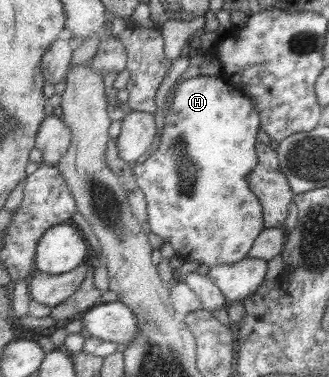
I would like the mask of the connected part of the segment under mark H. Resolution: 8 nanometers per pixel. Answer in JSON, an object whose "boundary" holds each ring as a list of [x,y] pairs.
{"boundary":[[[199,75],[198,77],[186,79],[186,81],[182,81],[182,83],[177,86],[174,96],[172,110],[166,115],[163,122],[165,126],[162,128],[162,135],[160,135],[161,141],[159,149],[156,149],[156,152],[150,155],[144,163],[135,163],[133,165],[137,184],[143,191],[147,201],[147,223],[150,224],[151,232],[154,233],[154,235],[158,235],[158,237],[163,239],[166,243],[170,243],[175,249],[175,253],[181,258],[190,258],[194,261],[200,261],[210,268],[214,267],[214,265],[224,265],[242,261],[244,257],[249,257],[248,253],[256,237],[265,229],[262,204],[258,197],[256,197],[256,194],[252,192],[250,186],[248,186],[248,180],[246,180],[248,173],[259,163],[258,153],[255,149],[255,145],[258,143],[258,130],[261,129],[259,114],[252,106],[252,99],[243,91],[228,84],[222,76]]]}

